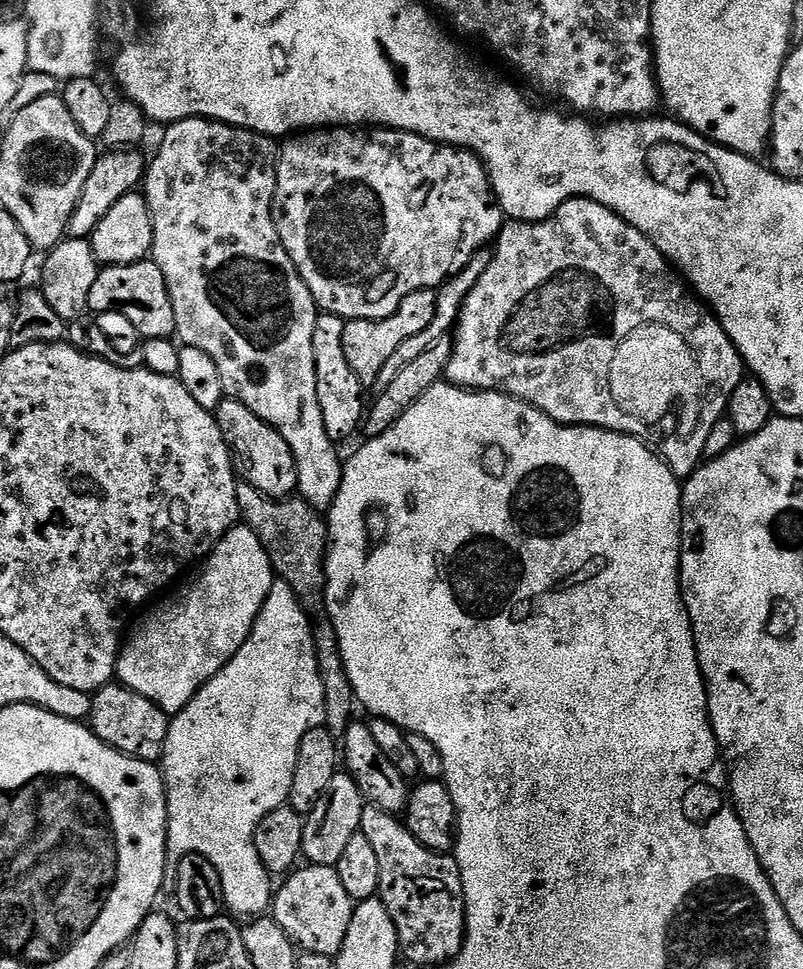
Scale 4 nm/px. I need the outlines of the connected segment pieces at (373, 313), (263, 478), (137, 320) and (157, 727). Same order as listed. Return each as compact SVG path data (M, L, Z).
M337 126L335 128L313 128L287 137L278 148L274 215L276 217L276 228L280 231L280 241L282 242L282 246L286 250L286 254L292 260L296 272L306 282L306 286L314 298L317 309L319 309L320 312L329 312L335 316L341 316L346 322L349 320L381 320L382 318L390 318L390 314L394 314L394 310L398 310L398 306L402 302L402 298L406 298L406 294L414 294L414 290L422 290L423 288L439 289L440 285L443 284L452 274L457 262L464 263L469 261L479 248L491 245L496 237L500 235L500 230L506 223L504 211L500 209L500 205L496 203L496 196L492 192L492 183L488 180L488 171L485 170L484 164L475 156L475 154L473 154L473 152L469 152L467 148L453 148L450 144L440 144L437 140L428 140L425 136L418 135L417 132L398 132L394 128L386 128L383 126Z
M225 398L217 406L214 415L218 430L222 430L224 440L228 443L232 463L243 483L254 486L254 490L258 490L263 496L271 496L273 500L283 500L297 491L296 459L290 446L286 446L286 438L282 438L278 430L258 418L254 410L231 398Z
M141 260L138 264L113 264L99 269L94 278L94 286L90 286L90 298L88 307L96 312L117 312L128 319L128 324L136 332L141 332L144 338L169 338L176 331L174 322L174 306L170 302L170 294L166 290L166 282L162 278L162 272L151 260Z
M119 682L110 683L95 692L86 721L87 727L91 728L95 736L106 746L136 760L153 762L163 757L169 723L169 713L154 706L150 698L142 698L142 694L124 687Z

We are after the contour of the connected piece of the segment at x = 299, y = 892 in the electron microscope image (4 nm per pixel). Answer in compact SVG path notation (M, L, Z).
M317 864L300 866L281 884L284 885L275 889L270 915L282 930L286 930L292 943L305 952L339 953L352 921L354 902L350 894L346 894L342 878L338 878L335 868Z

